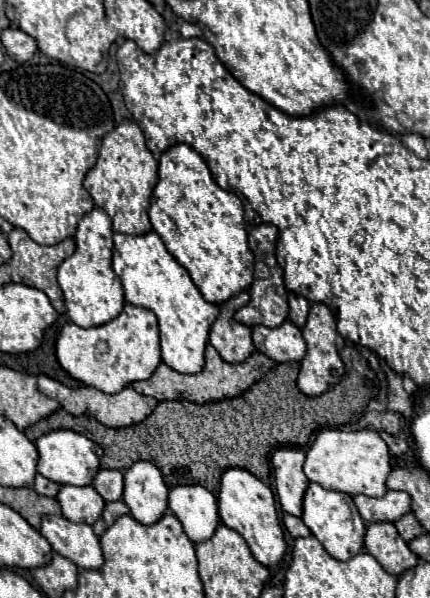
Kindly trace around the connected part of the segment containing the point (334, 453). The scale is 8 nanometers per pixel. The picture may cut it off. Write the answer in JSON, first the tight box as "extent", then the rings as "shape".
{"extent":[303,429,391,497],"shape":[[[323,429],[313,447],[307,451],[307,461],[303,467],[309,481],[319,483],[325,489],[341,491],[347,495],[367,495],[383,497],[387,493],[387,475],[391,473],[391,457],[385,441],[377,431],[363,429],[355,433],[345,433],[339,429]]]}

